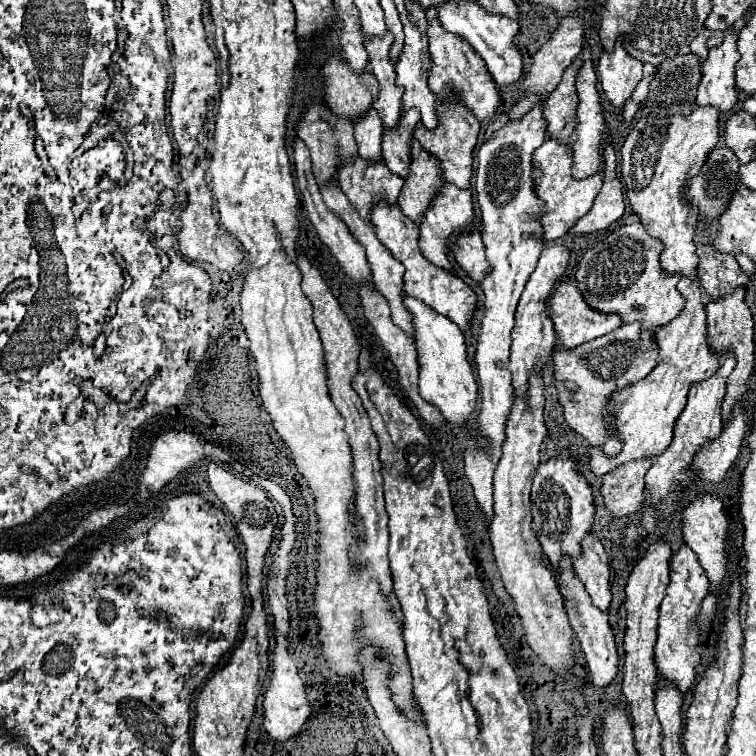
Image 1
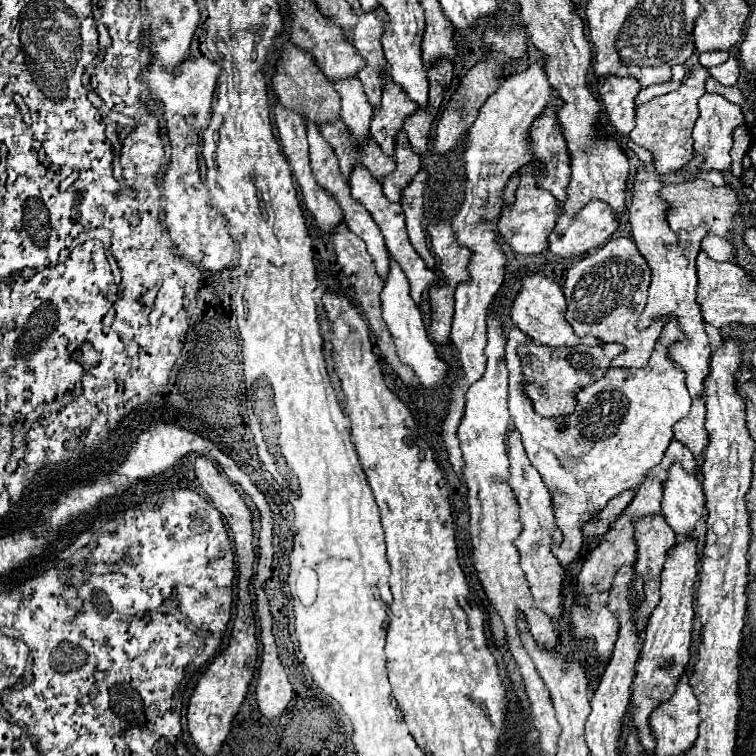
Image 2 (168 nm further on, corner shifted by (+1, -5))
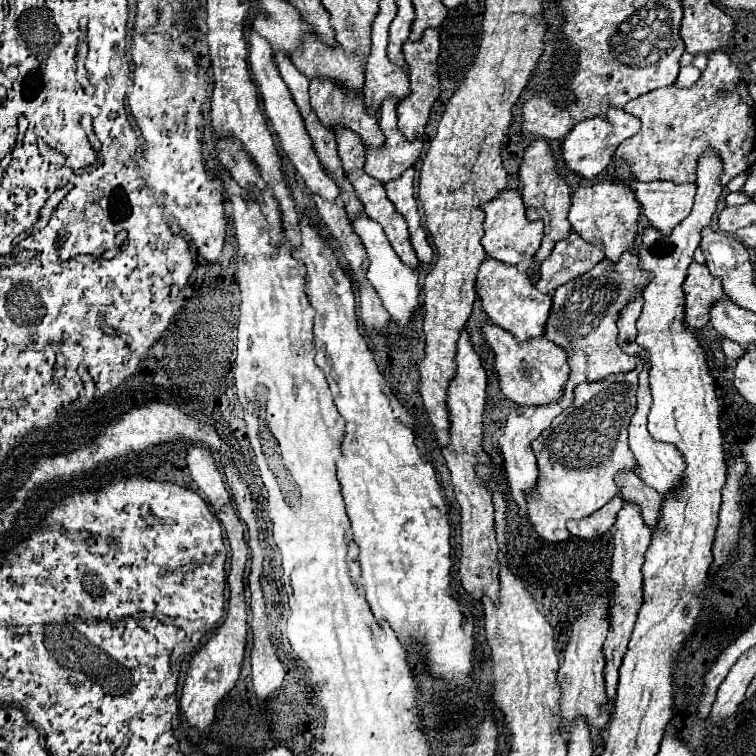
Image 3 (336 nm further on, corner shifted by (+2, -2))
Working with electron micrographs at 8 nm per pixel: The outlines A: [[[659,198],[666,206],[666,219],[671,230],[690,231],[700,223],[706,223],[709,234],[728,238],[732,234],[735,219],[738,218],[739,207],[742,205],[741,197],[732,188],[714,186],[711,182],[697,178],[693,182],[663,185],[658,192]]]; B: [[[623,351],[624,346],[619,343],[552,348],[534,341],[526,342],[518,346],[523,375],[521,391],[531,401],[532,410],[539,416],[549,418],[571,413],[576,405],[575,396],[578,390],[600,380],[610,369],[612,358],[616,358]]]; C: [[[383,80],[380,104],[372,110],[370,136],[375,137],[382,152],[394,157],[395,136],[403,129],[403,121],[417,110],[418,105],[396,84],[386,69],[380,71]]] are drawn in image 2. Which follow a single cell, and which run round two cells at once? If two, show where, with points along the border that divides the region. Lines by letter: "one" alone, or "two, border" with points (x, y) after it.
A: one
B: one
C: one

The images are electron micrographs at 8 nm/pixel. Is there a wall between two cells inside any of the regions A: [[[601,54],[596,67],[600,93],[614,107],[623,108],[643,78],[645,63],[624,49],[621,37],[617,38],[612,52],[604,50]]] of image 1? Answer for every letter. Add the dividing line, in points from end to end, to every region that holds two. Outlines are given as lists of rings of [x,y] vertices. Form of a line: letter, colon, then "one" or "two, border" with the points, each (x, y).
A: one

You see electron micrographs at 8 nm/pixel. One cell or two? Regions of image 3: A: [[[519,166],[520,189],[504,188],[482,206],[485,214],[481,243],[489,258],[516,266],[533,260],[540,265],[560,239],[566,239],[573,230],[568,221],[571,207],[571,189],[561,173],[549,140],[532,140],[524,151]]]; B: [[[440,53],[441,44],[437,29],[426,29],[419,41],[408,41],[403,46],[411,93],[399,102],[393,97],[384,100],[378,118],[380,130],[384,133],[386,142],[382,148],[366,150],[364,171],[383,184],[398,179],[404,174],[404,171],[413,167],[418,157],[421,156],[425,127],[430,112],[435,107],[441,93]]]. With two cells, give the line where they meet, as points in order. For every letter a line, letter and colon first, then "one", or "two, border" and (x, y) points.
A: two, border (520, 189), (527, 215), (531, 219), (540, 219), (543, 226), (534, 260)
B: two, border (397, 102), (395, 110), (399, 130), (409, 139), (422, 138)

